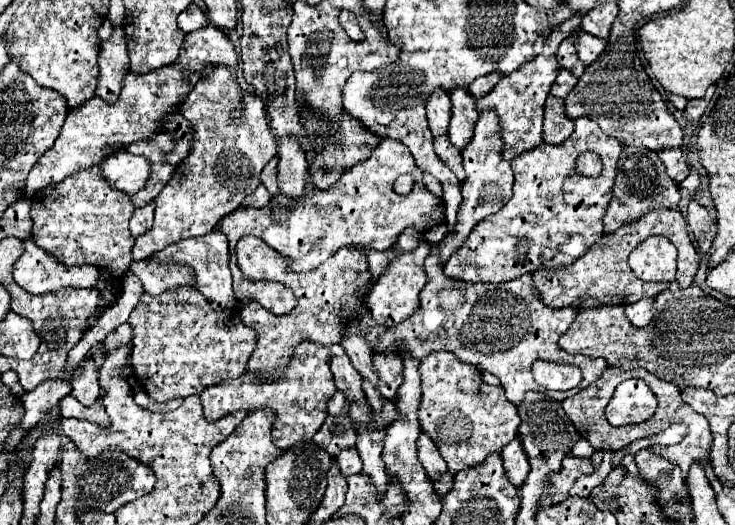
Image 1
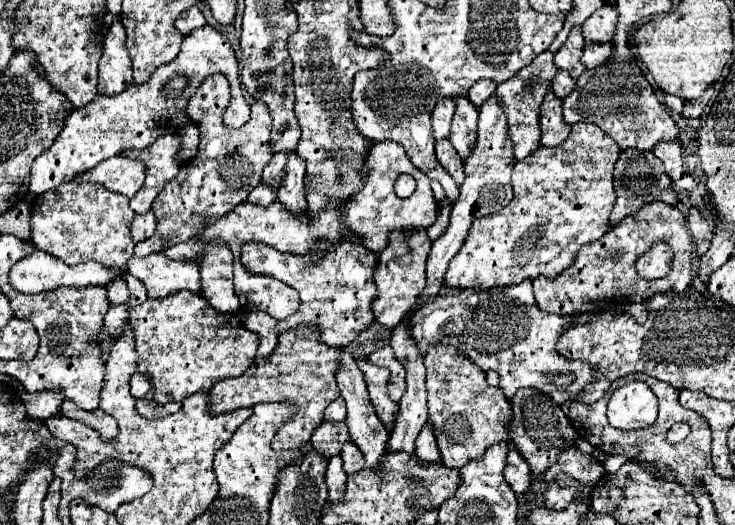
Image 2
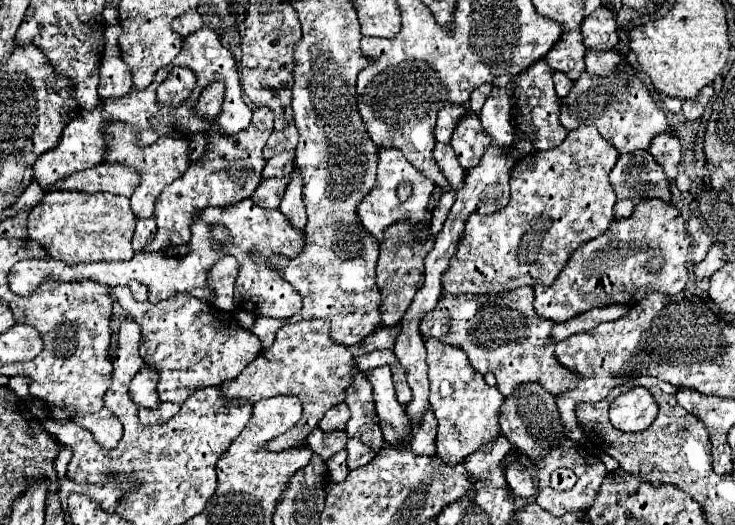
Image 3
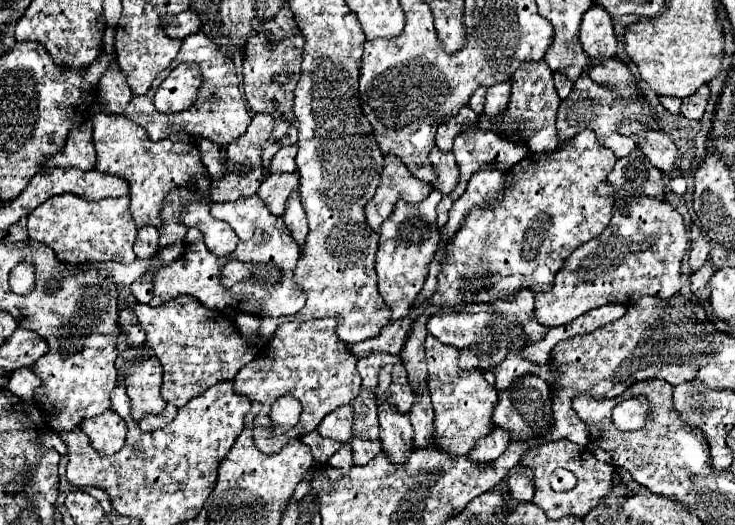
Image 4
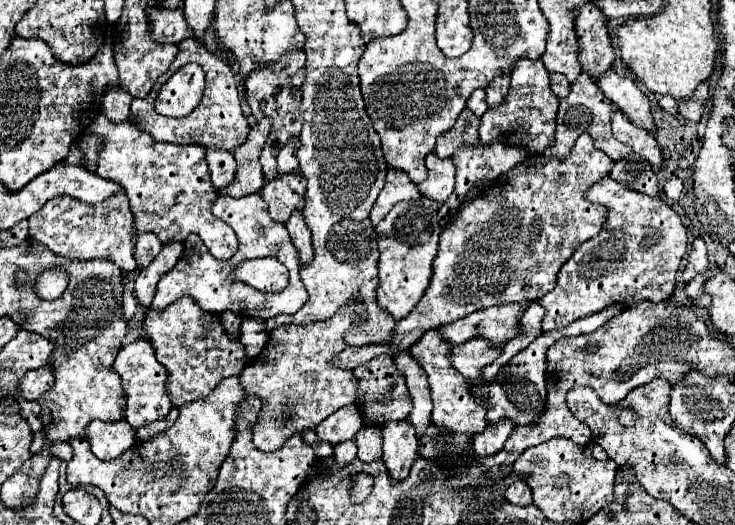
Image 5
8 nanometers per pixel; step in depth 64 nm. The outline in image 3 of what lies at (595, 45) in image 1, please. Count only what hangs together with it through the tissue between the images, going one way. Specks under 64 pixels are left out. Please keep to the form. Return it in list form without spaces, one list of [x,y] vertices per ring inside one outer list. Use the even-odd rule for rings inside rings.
[[[588,48],[584,62],[586,62],[586,70],[590,74],[602,76],[604,72],[614,72],[614,68],[620,62],[620,54],[616,48],[612,48],[612,50],[590,50]]]

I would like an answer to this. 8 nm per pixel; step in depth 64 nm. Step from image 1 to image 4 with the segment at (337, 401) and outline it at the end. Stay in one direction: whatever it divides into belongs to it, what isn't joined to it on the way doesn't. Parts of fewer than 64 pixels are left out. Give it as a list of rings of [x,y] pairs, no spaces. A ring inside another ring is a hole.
[[[340,406],[330,412],[318,426],[318,432],[324,438],[332,438],[342,443],[351,440],[352,436],[352,406]]]

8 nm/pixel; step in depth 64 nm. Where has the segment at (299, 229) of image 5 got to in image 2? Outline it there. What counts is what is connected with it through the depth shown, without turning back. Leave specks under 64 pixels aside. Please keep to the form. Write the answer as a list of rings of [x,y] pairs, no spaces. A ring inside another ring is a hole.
[[[296,152],[286,154],[286,174],[278,190],[278,200],[286,204],[286,208],[294,214],[300,214],[306,210],[306,164]]]

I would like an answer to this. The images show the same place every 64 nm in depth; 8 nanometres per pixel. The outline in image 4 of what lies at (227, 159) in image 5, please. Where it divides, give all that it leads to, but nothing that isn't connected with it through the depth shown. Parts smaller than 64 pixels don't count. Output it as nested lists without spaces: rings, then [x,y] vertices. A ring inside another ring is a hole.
[[[198,140],[198,150],[200,150],[200,160],[210,172],[212,178],[220,178],[224,174],[224,150],[220,144],[212,140]]]

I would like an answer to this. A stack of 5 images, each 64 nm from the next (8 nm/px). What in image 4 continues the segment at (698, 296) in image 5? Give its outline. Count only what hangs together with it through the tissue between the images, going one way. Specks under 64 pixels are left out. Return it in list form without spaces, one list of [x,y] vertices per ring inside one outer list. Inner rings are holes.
[[[708,258],[708,262],[692,274],[692,282],[690,282],[692,292],[698,294],[698,296],[702,296],[702,298],[708,298],[708,294],[710,294],[708,282],[710,282],[710,278],[712,278],[714,272],[716,272],[716,266],[714,266],[712,258]]]

